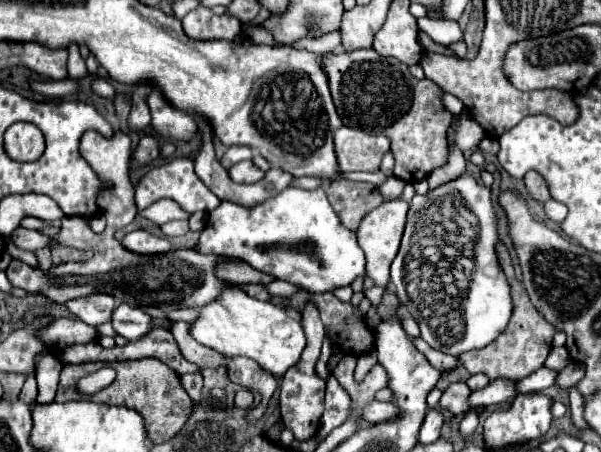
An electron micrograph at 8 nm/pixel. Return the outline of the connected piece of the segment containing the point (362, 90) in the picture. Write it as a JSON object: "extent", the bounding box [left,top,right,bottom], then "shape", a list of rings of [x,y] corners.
{"extent":[322,51,454,181],"shape":[[[372,51],[328,53],[322,57],[322,69],[328,77],[336,111],[346,127],[366,133],[382,133],[390,139],[396,157],[394,175],[402,181],[422,181],[448,161],[446,129],[454,115],[442,103],[442,89],[430,79],[416,79],[402,73],[398,59],[386,59]]]}

